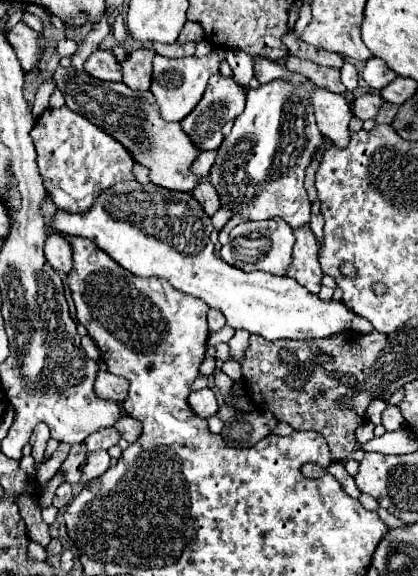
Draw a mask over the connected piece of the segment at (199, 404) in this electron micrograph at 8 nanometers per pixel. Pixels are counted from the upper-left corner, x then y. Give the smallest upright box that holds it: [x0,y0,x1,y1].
[188,388,218,418]

